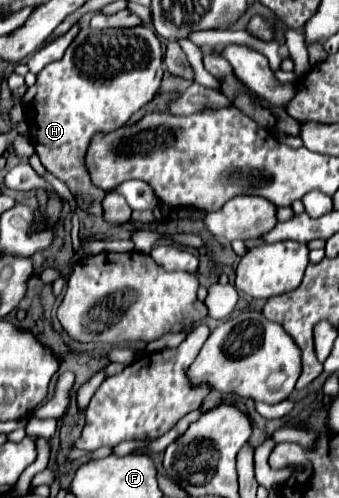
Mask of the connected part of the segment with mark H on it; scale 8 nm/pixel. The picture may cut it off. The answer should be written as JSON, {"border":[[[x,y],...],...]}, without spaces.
{"border":[[[84,26],[72,44],[68,46],[62,60],[46,66],[32,88],[28,88],[22,98],[28,132],[34,144],[36,154],[44,168],[66,182],[70,192],[76,198],[76,204],[92,216],[102,212],[102,200],[106,196],[104,190],[98,190],[90,178],[86,178],[86,170],[82,170],[82,154],[86,152],[86,142],[96,132],[114,132],[122,128],[134,112],[138,112],[144,104],[148,104],[160,88],[162,80],[162,46],[160,38],[154,34],[150,26],[134,26],[134,28],[108,28],[108,30],[92,30]]]}

